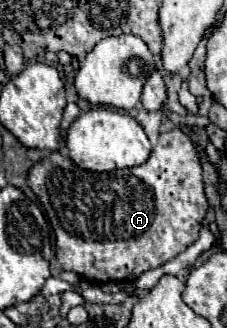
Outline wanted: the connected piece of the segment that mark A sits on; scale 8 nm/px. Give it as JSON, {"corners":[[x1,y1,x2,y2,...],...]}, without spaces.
{"corners":[[178,127,160,133,148,161,138,167,110,173,92,173,76,167,72,159,56,151,30,169,28,185,42,201,50,225,54,227,56,259,60,269,74,271,92,283,130,283,144,271,172,261,198,239,200,225,208,211,202,183,202,165,196,145,192,143,190,135,186,135]]}

